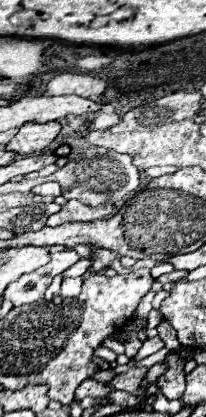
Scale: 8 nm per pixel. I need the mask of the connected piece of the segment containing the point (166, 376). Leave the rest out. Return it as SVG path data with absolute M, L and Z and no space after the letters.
M170 352L162 364L166 366L166 372L158 378L158 388L160 392L168 398L180 398L184 392L184 362L180 360L180 356L176 352Z

